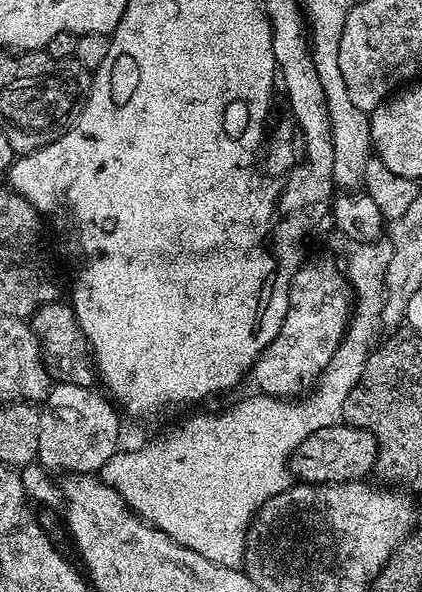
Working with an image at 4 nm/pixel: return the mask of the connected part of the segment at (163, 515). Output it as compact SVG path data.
M334 229L331 232L326 243L330 246L331 253L339 259L337 262L346 263L344 274L352 292L352 314L345 339L338 346L329 367L318 376L309 394L291 401L286 397L253 393L254 395L216 412L215 415L192 416L183 427L176 428L171 435L166 435L155 443L146 443L135 451L119 449L102 466L100 478L122 494L122 500L135 515L142 516L147 523L158 527L180 545L200 553L200 557L208 557L208 561L216 565L236 568L243 566L242 558L250 522L254 520L264 501L284 493L292 486L290 457L294 450L312 433L325 427L339 426L343 422L344 401L348 401L348 393L352 393L356 381L360 381L366 357L379 338L382 306L386 299L388 261L392 257L389 242L358 243L342 231Z

